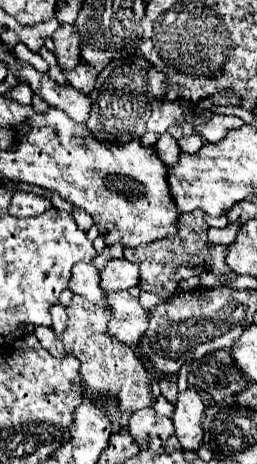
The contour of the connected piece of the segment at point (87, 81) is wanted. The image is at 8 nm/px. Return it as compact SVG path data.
M78 64L74 70L62 70L64 78L68 80L68 84L72 84L76 90L80 90L82 94L90 94L94 90L94 80L96 80L96 70L88 64Z

